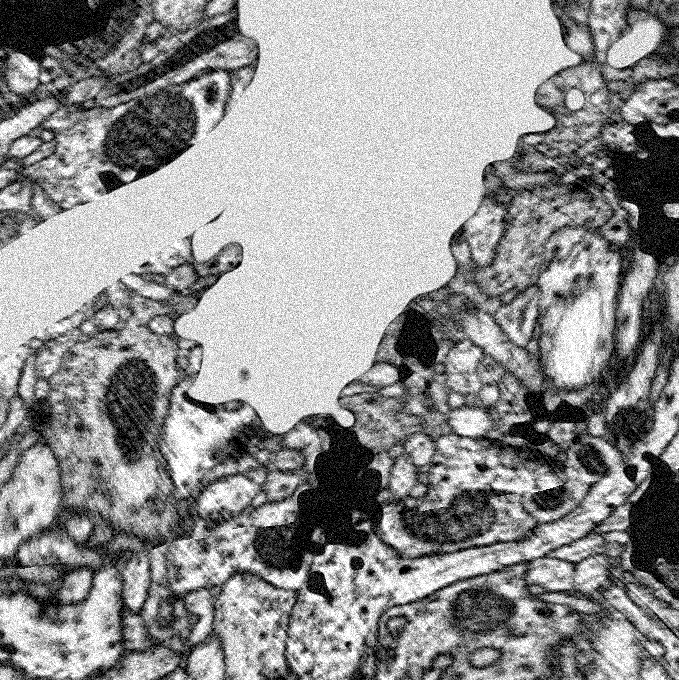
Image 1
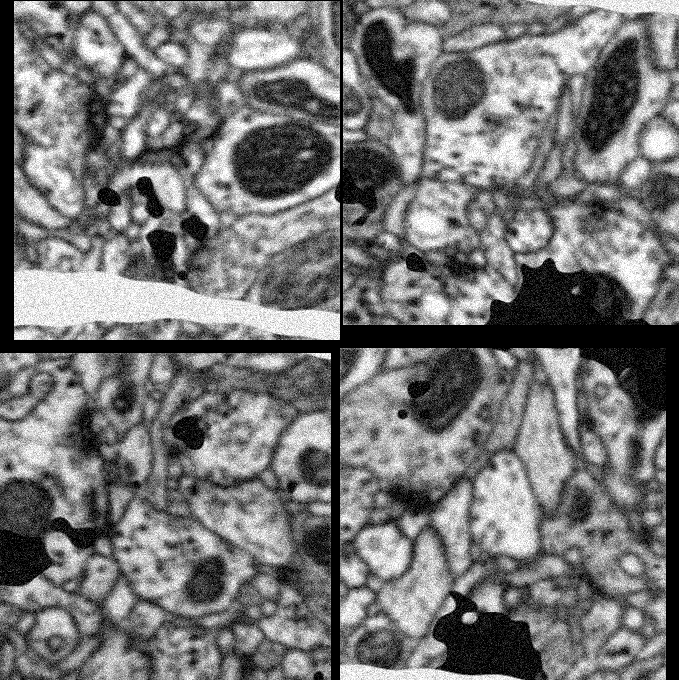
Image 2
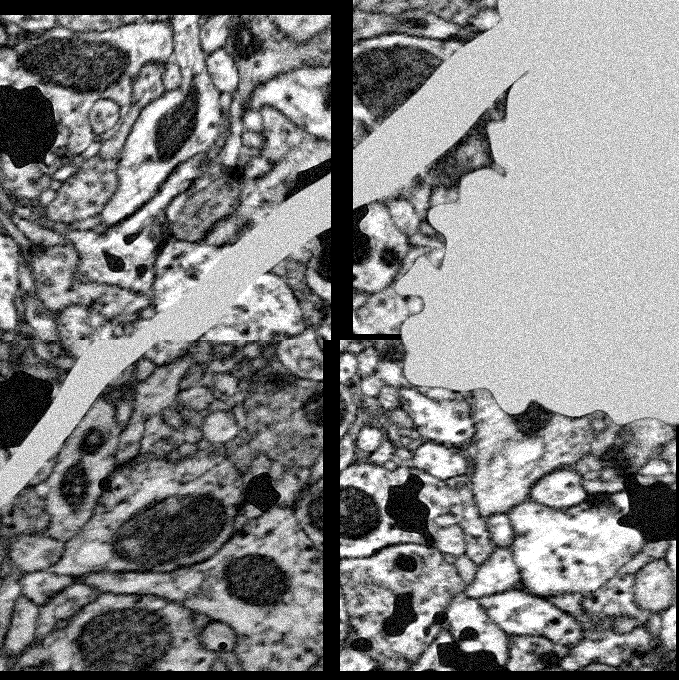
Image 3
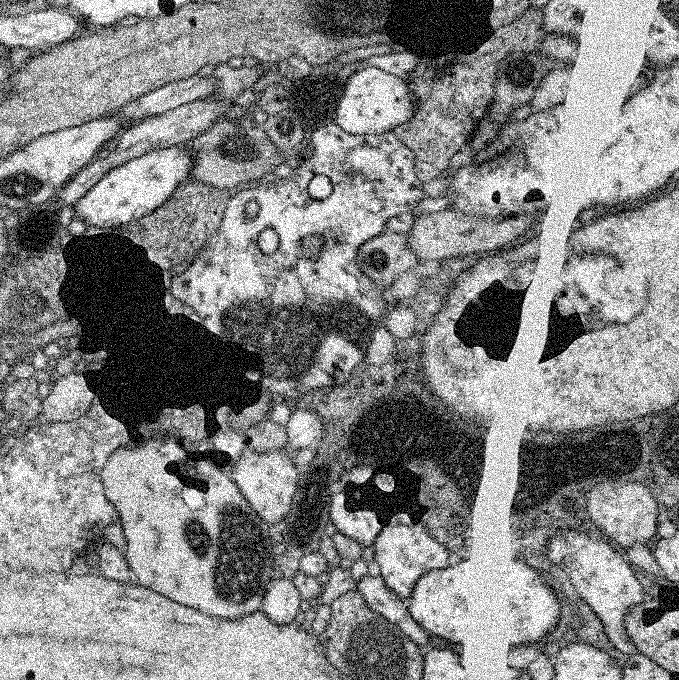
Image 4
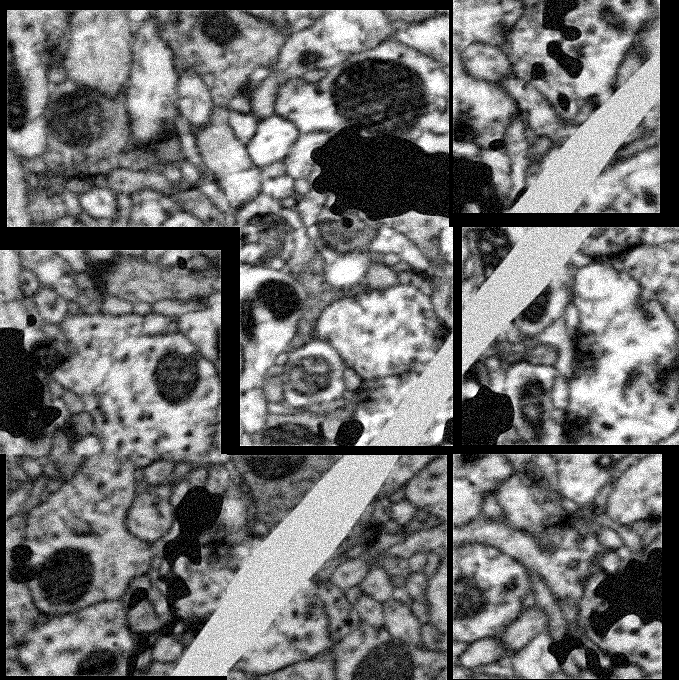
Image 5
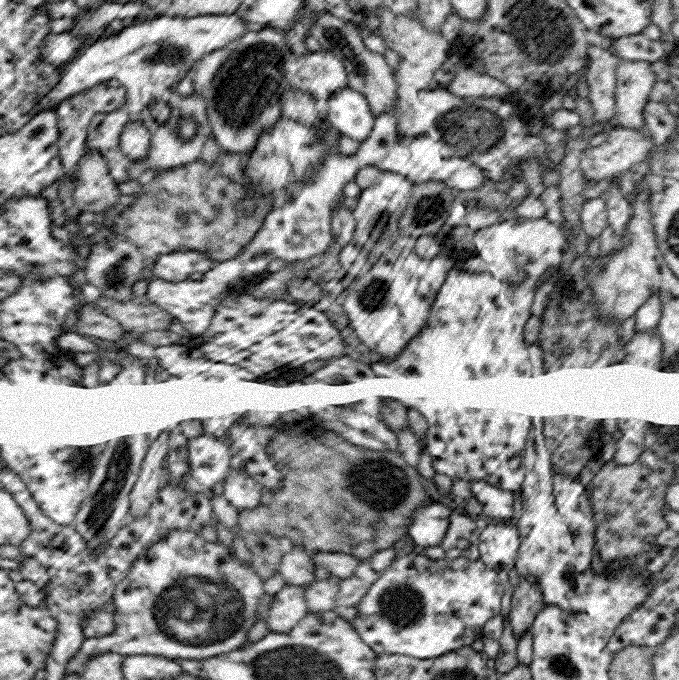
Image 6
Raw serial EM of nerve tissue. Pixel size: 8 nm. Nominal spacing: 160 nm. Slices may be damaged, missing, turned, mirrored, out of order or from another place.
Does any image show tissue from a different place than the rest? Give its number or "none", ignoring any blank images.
4

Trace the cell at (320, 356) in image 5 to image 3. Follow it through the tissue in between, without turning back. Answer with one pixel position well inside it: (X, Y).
(299, 351)

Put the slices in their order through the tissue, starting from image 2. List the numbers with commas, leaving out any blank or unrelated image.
2, 5, 6, 3, 1

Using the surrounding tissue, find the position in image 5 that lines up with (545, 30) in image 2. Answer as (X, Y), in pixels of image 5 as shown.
(122, 322)

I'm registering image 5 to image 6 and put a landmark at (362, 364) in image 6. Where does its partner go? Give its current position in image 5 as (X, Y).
(287, 356)

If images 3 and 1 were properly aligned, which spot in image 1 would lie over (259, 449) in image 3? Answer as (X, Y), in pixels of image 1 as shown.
(422, 446)

